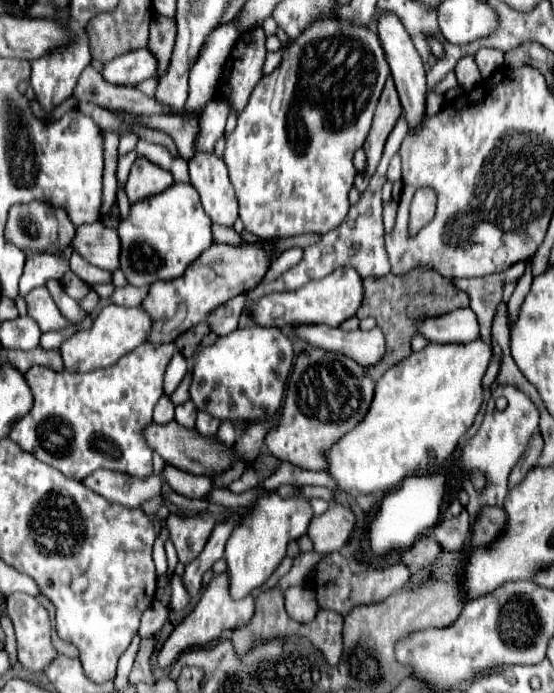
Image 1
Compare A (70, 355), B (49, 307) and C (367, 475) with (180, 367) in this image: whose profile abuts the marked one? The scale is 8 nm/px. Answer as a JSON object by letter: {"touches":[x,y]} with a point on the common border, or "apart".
{"A":"apart","B":"apart","C":"apart"}

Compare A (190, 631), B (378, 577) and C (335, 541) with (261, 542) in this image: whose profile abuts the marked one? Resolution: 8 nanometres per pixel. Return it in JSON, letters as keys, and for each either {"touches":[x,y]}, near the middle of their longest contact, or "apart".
{"A":{"touches":[229,591]},"B":"apart","C":{"touches":[308,524]}}

